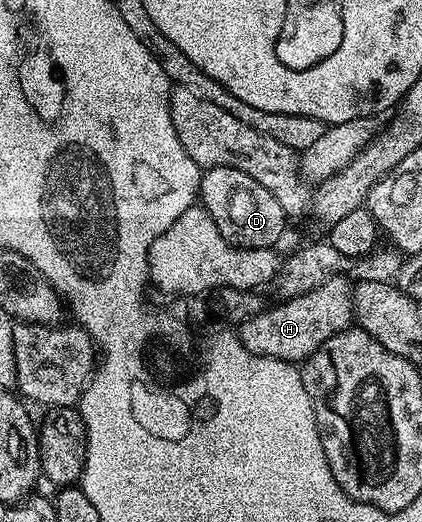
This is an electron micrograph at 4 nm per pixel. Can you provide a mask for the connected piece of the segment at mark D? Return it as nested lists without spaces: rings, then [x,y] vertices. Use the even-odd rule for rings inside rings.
[[[227,166],[210,168],[202,175],[200,203],[209,211],[209,217],[219,226],[223,238],[238,248],[274,247],[273,243],[285,232],[287,217],[283,206],[251,174],[243,174],[243,170],[235,170]]]

